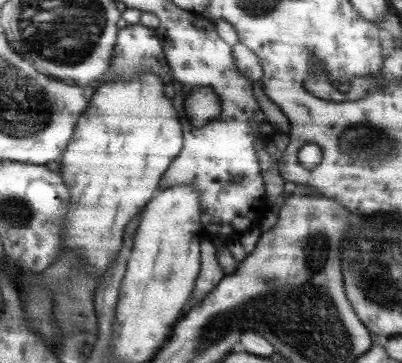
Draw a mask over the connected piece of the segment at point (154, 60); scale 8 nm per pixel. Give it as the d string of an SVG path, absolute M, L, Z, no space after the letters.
M124 24L114 46L114 61L104 74L103 83L122 75L134 77L140 71L156 73L164 83L171 83L173 72L164 55L164 45L154 28L137 24Z

